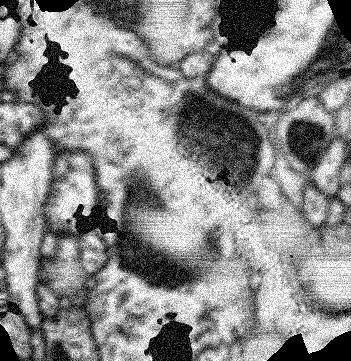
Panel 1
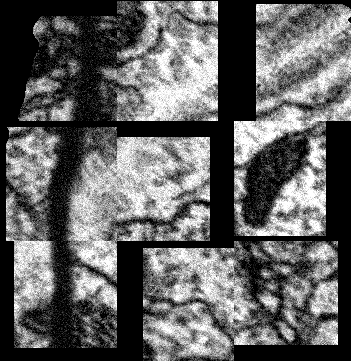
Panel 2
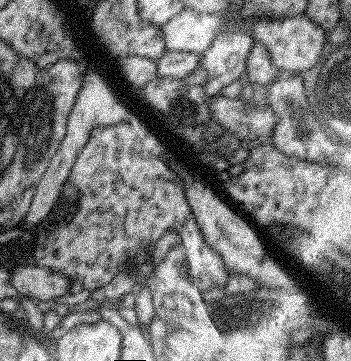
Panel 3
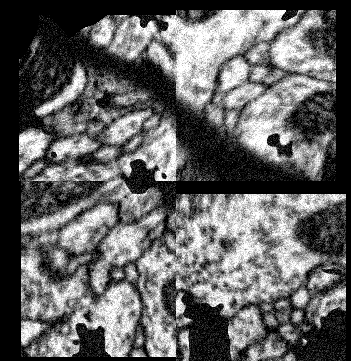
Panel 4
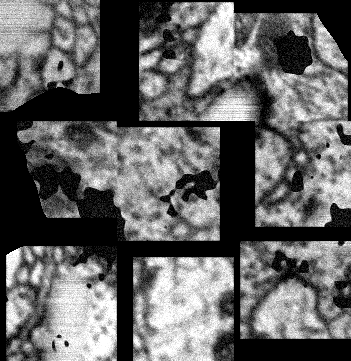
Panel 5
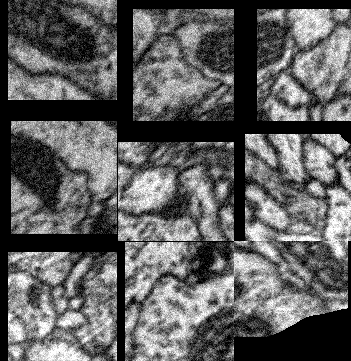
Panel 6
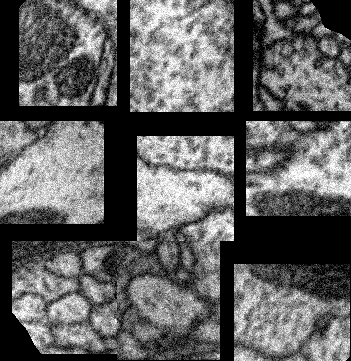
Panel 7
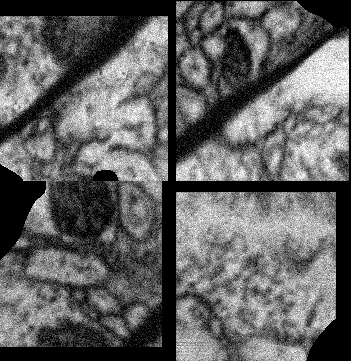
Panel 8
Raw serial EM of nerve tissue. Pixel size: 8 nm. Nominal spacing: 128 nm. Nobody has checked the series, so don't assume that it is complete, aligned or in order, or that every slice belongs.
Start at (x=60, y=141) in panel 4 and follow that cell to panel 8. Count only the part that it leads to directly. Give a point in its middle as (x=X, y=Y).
(x=100, y=299)

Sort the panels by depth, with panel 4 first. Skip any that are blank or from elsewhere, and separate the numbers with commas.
4, 1, 8, 5, 7, 3, 2, 6

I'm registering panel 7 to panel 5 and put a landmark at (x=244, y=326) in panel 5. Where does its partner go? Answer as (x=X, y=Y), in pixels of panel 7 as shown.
(x=95, y=126)

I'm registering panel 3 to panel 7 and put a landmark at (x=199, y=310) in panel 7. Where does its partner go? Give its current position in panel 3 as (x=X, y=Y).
(x=286, y=147)

